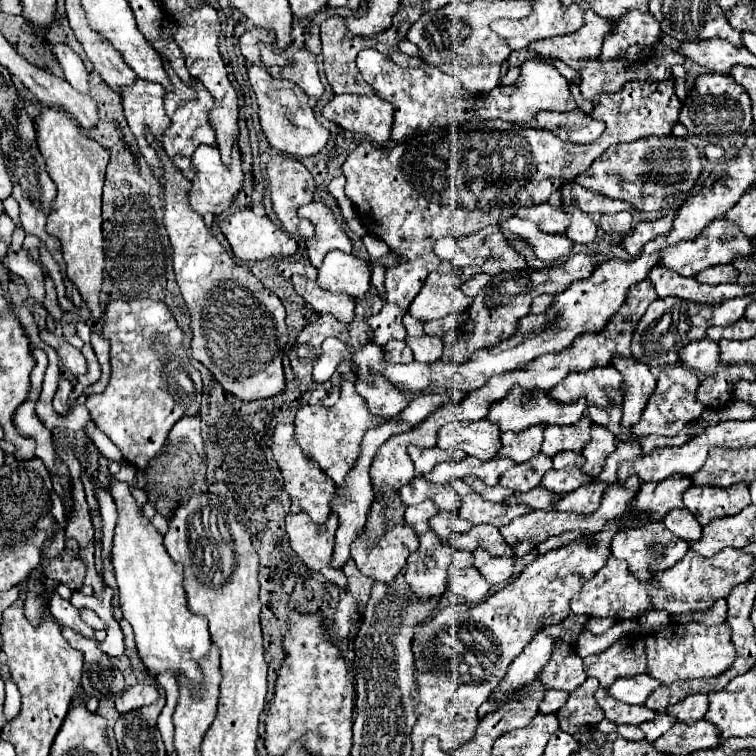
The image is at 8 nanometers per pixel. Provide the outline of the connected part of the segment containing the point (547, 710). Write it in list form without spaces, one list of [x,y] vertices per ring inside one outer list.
[[[547,690],[543,704],[539,704],[539,712],[541,714],[551,714],[551,712],[555,714],[565,700],[567,700],[567,694],[563,690]]]

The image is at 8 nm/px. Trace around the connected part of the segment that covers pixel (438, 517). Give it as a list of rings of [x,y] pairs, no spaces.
[[[437,512],[433,516],[433,520],[429,520],[429,528],[431,532],[435,532],[445,544],[451,540],[451,536],[467,532],[473,524],[465,522],[459,512]]]

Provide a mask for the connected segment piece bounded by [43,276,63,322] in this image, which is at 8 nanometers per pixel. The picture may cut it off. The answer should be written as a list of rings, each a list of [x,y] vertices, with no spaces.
[[[47,276],[45,278],[45,288],[47,288],[47,296],[45,296],[45,308],[47,308],[47,312],[53,316],[53,320],[61,320],[61,316],[63,316],[63,312],[61,312],[61,308],[59,308],[59,302],[57,302],[57,292],[55,292],[55,286],[53,286],[53,280]]]

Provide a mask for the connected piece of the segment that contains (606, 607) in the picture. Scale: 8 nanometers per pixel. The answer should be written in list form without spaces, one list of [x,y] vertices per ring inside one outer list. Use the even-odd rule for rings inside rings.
[[[723,548],[723,552],[717,552],[711,558],[697,556],[695,552],[689,550],[673,568],[657,572],[657,576],[653,576],[651,580],[639,580],[633,576],[625,560],[609,556],[607,564],[583,584],[579,598],[571,602],[571,610],[573,614],[587,614],[593,618],[609,616],[615,620],[637,618],[647,610],[665,610],[671,616],[705,612],[719,598],[729,596],[735,584],[741,584],[743,580],[751,578],[753,574],[751,566],[753,556],[737,548]]]

